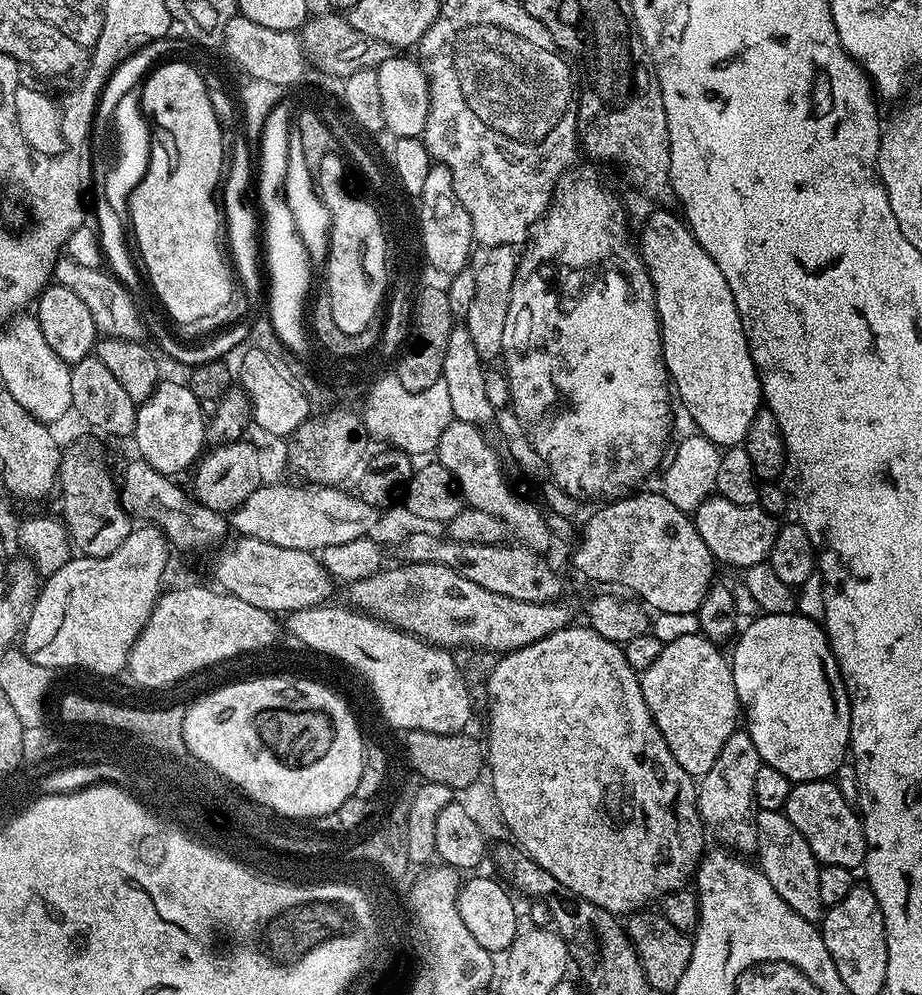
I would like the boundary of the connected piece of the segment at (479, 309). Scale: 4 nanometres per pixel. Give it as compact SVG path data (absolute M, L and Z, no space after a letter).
M513 245L476 246L470 257L470 267L474 274L474 302L466 318L470 339L484 362L490 362L502 353L502 334L506 330L506 314L510 310L510 294L516 277L518 252Z

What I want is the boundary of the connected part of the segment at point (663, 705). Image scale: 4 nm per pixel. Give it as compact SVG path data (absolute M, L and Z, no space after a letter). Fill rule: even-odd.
M702 634L675 638L663 645L648 669L639 673L642 698L646 698L646 706L650 706L650 714L658 730L662 730L662 738L670 746L670 754L694 778L707 774L726 738L738 728L740 699L729 657L720 651Z

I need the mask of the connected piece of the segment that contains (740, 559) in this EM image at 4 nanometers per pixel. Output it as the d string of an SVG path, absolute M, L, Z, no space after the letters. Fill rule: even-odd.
M712 494L701 502L694 511L694 519L698 534L702 534L702 542L706 542L713 557L721 565L729 564L737 570L765 563L772 552L774 538L778 531L777 517L764 508L755 504L738 506L718 494Z

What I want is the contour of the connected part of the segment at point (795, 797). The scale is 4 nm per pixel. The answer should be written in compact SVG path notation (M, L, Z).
M831 779L802 780L793 783L790 798L786 798L783 813L813 851L821 865L833 864L859 869L868 852L868 843L864 837L864 821L857 809L842 798L838 786Z

